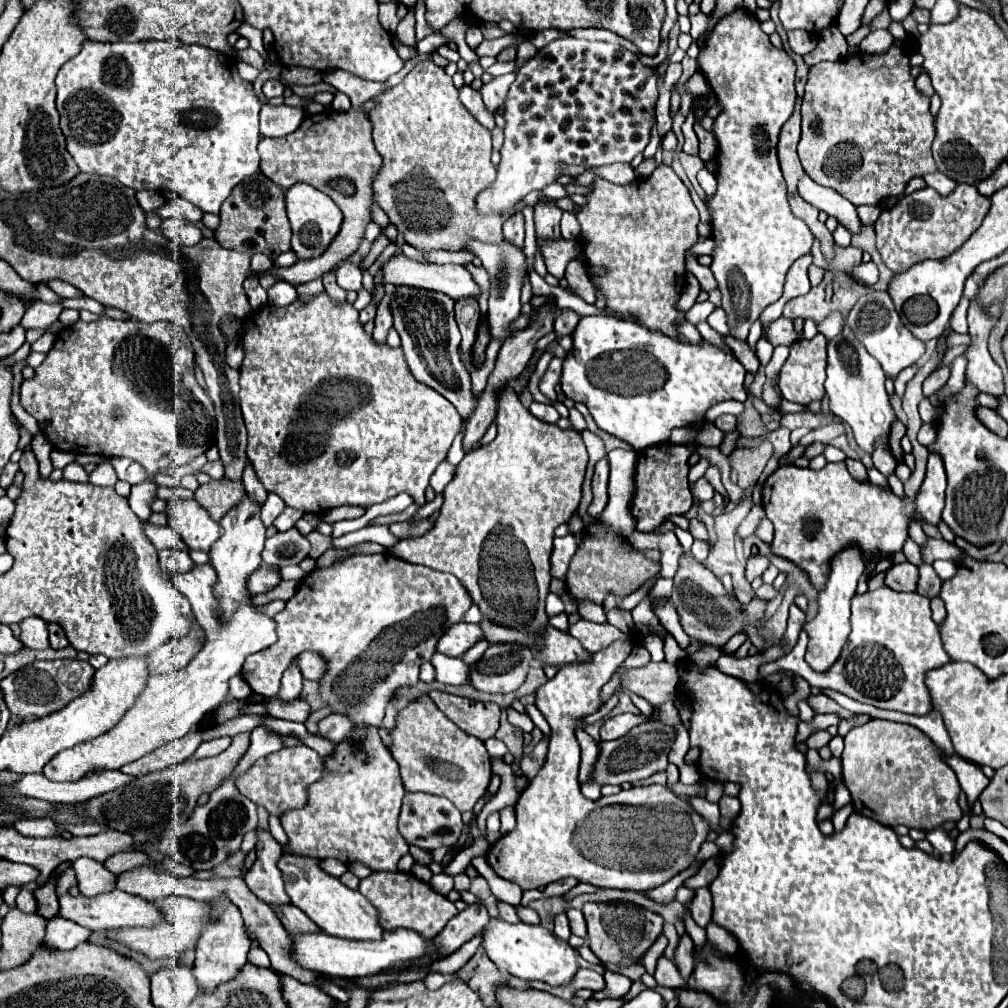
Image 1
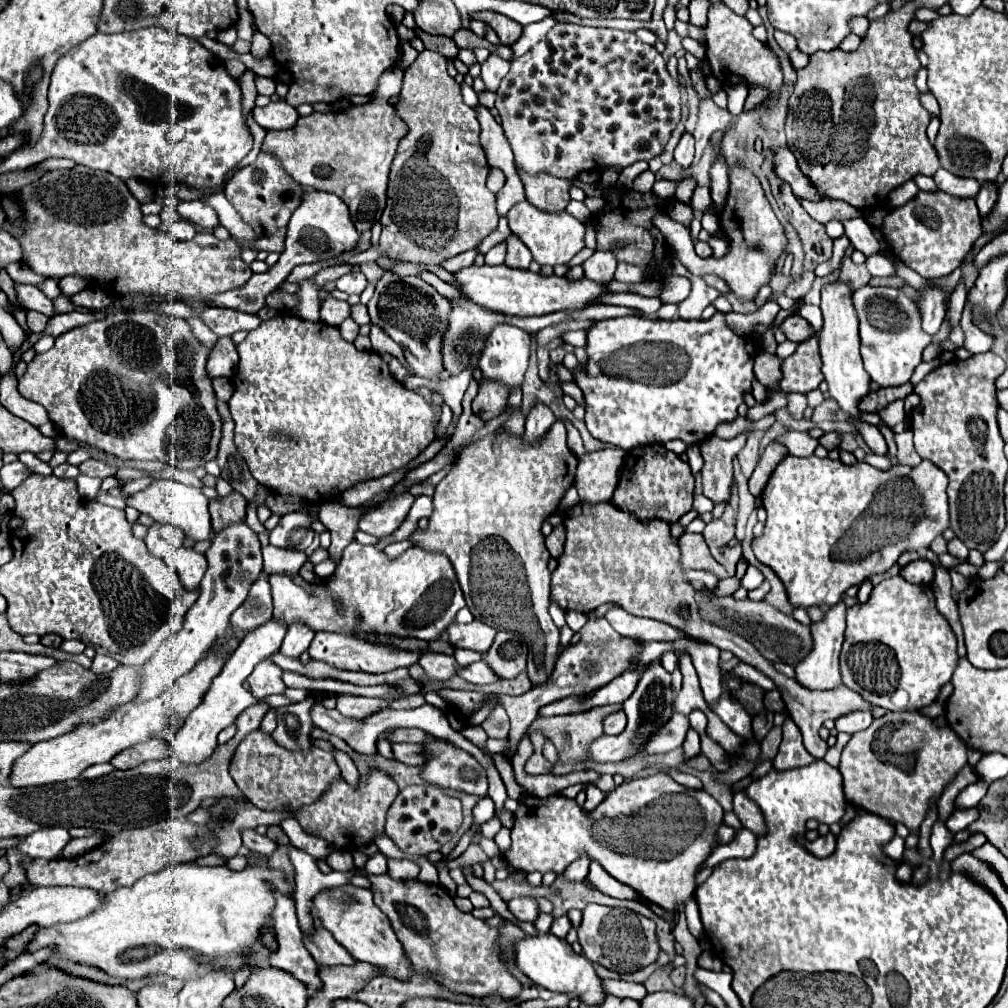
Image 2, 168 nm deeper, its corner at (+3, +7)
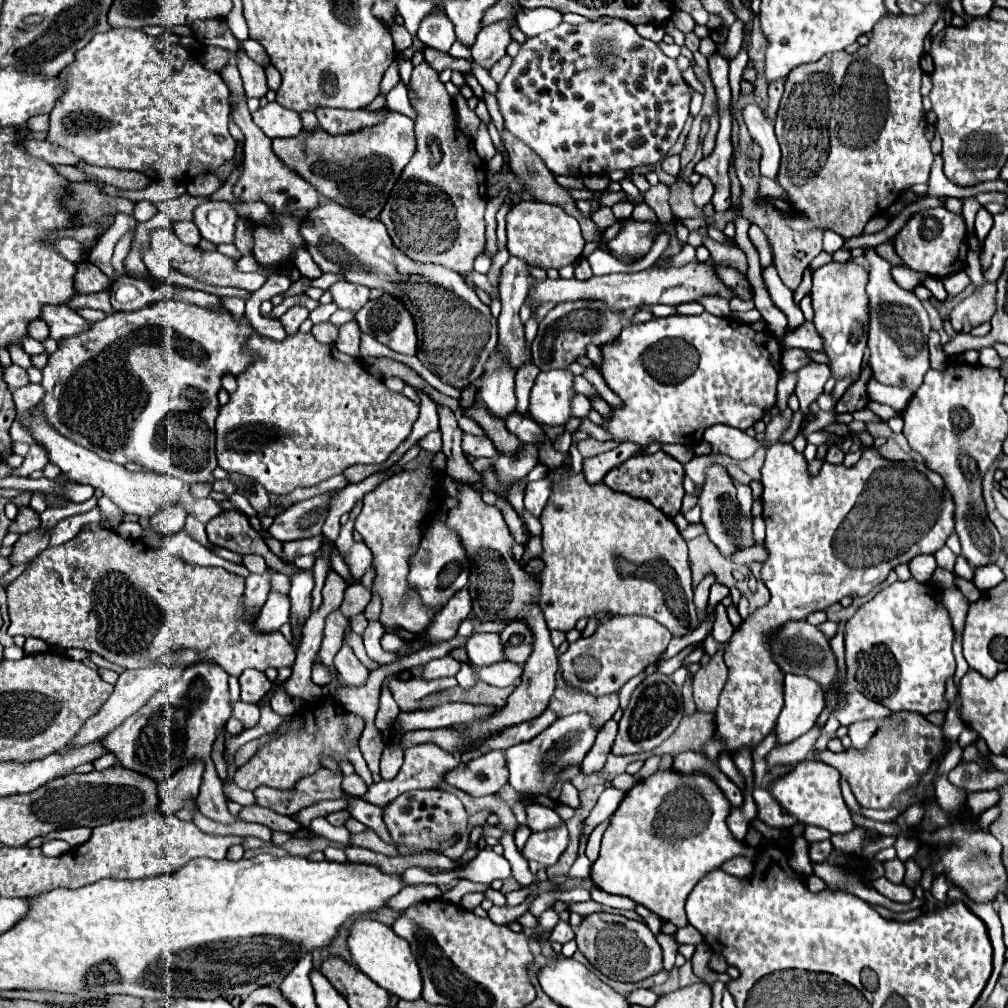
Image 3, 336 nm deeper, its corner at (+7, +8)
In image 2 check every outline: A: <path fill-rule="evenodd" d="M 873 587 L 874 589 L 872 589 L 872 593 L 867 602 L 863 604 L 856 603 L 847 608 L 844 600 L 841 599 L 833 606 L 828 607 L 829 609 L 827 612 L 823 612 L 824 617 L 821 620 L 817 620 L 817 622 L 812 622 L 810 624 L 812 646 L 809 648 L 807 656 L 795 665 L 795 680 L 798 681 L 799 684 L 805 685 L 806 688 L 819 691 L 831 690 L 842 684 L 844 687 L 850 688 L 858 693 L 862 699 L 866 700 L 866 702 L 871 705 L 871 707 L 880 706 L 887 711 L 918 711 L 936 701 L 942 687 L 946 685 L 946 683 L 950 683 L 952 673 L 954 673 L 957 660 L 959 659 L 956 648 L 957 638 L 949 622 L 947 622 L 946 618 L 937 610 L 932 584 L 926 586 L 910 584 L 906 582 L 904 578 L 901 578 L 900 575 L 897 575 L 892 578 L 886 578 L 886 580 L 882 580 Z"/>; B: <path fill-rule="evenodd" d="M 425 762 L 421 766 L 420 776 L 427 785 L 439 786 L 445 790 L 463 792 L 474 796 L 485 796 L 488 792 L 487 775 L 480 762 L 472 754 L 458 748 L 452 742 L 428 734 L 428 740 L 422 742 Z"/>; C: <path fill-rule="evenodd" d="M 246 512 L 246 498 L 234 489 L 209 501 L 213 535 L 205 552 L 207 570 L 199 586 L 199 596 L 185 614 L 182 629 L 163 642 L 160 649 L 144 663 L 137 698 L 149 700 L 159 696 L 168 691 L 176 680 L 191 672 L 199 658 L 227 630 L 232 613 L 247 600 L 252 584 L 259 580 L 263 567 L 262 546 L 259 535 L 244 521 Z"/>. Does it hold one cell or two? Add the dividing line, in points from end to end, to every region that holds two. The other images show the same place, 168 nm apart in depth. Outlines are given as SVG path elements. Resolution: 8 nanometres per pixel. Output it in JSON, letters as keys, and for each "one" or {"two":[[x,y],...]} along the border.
{"A":{"two":[[847,608],[845,610],[844,639],[838,656],[838,668],[842,683]]},"B":"one","C":{"two":[[243,521],[237,520],[229,523],[213,533]]}}

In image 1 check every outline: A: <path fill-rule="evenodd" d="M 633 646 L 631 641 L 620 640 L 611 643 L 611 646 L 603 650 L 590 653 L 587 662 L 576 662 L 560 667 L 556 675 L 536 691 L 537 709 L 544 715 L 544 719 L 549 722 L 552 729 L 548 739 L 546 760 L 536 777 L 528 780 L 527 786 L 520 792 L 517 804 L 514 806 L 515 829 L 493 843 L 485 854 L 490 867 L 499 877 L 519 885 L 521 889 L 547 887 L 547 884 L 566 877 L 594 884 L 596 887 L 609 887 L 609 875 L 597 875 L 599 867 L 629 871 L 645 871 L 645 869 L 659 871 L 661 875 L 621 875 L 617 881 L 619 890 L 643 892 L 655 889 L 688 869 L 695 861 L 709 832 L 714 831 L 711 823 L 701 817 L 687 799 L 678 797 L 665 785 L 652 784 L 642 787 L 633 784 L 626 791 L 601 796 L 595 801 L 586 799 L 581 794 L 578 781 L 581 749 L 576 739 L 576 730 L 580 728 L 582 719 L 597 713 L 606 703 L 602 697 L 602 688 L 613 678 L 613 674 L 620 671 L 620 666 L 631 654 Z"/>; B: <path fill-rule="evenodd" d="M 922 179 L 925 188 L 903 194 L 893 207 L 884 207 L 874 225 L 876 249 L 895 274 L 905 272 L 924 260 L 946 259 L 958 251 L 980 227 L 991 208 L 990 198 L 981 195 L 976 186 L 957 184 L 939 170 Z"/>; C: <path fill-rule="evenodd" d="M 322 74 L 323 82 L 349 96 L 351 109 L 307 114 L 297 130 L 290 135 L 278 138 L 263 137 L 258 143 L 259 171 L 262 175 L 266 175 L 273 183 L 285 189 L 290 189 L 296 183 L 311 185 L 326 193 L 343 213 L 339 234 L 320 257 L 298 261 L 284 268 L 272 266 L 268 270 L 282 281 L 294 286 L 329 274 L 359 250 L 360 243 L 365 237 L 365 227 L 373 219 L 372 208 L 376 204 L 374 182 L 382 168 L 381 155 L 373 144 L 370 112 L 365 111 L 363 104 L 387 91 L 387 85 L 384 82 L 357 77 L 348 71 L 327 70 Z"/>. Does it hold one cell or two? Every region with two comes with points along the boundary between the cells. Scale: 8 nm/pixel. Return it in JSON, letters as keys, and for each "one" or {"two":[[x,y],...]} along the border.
{"A":"one","B":{"two":[[958,184],[946,195],[941,194],[931,186],[926,186]]},"C":"one"}

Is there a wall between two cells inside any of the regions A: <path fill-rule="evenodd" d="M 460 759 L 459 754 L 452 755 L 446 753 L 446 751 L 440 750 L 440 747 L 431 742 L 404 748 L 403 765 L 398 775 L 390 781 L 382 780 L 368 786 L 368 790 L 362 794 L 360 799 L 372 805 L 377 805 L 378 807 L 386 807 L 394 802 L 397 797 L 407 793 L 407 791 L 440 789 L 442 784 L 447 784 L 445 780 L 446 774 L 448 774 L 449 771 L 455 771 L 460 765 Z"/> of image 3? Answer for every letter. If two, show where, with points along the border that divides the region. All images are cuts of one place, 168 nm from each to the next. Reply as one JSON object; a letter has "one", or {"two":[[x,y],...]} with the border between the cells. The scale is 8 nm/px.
{"A":"one"}

